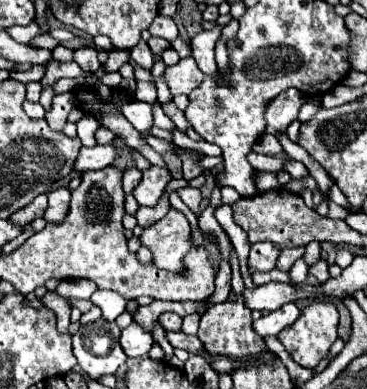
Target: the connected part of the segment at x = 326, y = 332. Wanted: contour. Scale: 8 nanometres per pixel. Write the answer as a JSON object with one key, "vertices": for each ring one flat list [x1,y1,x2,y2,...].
{"vertices":[[312,303,290,329,278,335,278,339,298,365,314,369,336,341,336,325,338,311,332,303]]}

